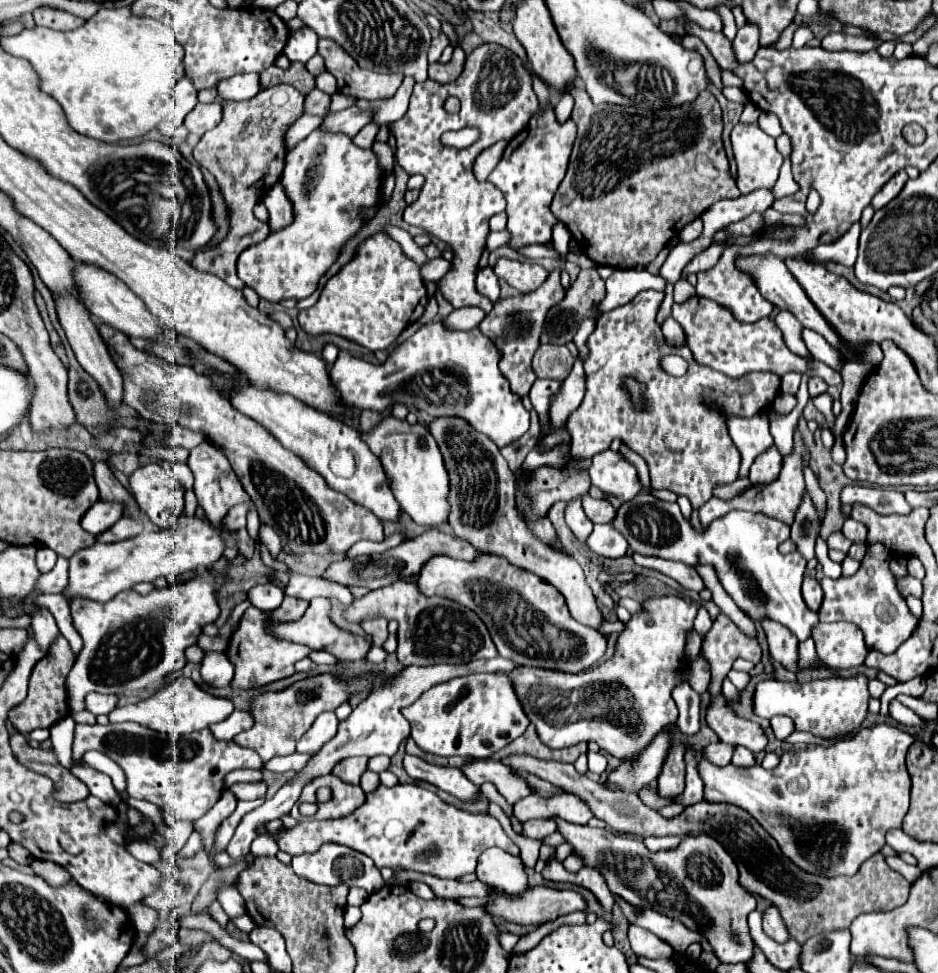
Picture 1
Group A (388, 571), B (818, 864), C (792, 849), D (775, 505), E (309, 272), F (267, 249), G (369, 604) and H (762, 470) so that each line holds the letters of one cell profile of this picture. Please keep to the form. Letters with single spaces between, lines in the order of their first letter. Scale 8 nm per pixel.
A
B C
D
E F
G
H

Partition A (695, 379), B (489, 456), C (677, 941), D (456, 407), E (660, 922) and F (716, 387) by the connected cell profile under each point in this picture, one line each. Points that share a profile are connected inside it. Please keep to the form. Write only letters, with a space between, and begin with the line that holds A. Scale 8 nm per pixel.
A F
B
C E
D

